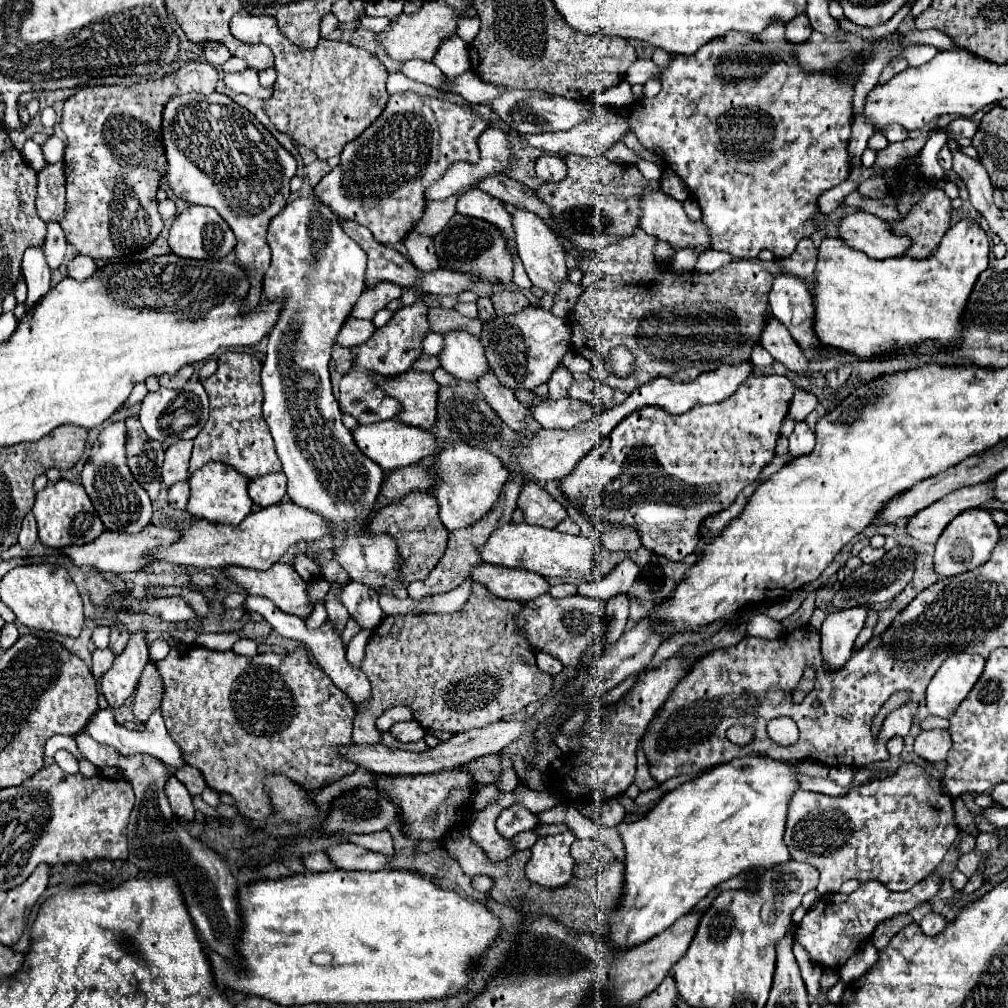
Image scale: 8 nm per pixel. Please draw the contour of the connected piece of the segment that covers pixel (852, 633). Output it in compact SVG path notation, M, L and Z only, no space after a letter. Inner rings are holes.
M855 606L853 610L839 610L825 618L821 626L821 652L823 660L835 670L849 660L853 642L861 632L869 606Z

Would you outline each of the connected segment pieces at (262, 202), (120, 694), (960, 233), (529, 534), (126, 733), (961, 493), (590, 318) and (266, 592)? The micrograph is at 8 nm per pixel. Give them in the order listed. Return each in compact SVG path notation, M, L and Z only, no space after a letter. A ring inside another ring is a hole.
M213 92L209 96L201 94L185 94L185 96L173 96L169 98L169 104L165 104L165 112L161 118L161 140L167 156L167 184L173 192L173 198L183 200L187 204L203 204L213 206L219 216L229 224L233 230L237 244L235 244L235 256L237 266L247 274L249 278L249 292L241 304L241 312L251 312L261 302L261 282L263 274L269 268L271 262L271 250L265 240L267 226L279 210L285 208L289 198L289 180L295 174L295 158L279 146L279 142L273 138L273 134L243 106L233 102L229 96Z
M137 630L131 634L125 652L121 652L121 656L115 658L111 670L107 670L105 676L101 676L101 692L111 708L123 706L127 696L137 688L139 676L147 660L147 632Z
M971 218L959 220L955 226L951 226L943 236L937 252L927 260L915 260L907 256L871 260L861 250L845 246L839 238L825 238L819 246L819 256L813 272L813 332L821 344L855 352L857 356L881 356L881 352L887 354L889 348L905 348L921 344L923 340L931 340L941 346L957 344L961 340L957 332L961 312L965 310L977 276L987 268L987 264L989 238L985 230Z
M507 522L491 532L487 542L479 546L479 556L483 562L501 564L509 568L523 568L541 576L573 576L583 578L595 568L597 544L583 536L571 536L557 530L529 526L525 522Z
M97 710L97 714L89 720L89 724L85 726L85 730L87 730L97 742L101 742L101 744L105 744L105 746L111 746L111 748L117 748L117 752L123 754L123 756L133 756L133 754L147 752L147 754L151 754L151 756L157 756L159 760L163 760L165 764L169 764L169 766L173 766L173 768L185 766L177 744L169 738L169 734L167 734L167 730L165 730L161 710L153 710L153 714L151 714L147 726L145 726L145 730L127 730L125 726L121 726L121 724L115 722L115 718L111 716L109 710Z
M975 484L969 488L959 488L957 492L949 492L941 500L933 502L931 506L919 510L909 518L907 532L909 536L935 544L941 536L943 528L963 510L969 508L983 508L987 502L993 500L993 492L987 484Z
M637 228L631 236L623 238L621 242L611 244L595 254L587 254L577 262L581 272L601 274L601 280L579 296L573 312L567 318L571 328L573 350L591 362L593 378L621 392L633 392L635 388L659 376L665 376L677 382L689 382L697 378L701 372L715 370L721 364L747 362L751 356L751 346L759 342L765 316L767 316L765 304L769 304L767 294L771 288L773 276L767 270L763 270L757 262L733 260L715 272L703 274L699 270L691 270L685 274L677 274L655 260L653 252L657 242L659 240L655 236L649 236L641 232L641 228ZM615 346L625 346L635 356L635 370L627 378L617 378L609 374L603 364L603 360L607 358L607 352Z
M277 562L265 572L231 566L225 568L225 574L247 594L269 598L279 610L287 614L295 614L299 618L307 618L311 614L311 608L305 598L307 582L303 582L301 576L287 564Z

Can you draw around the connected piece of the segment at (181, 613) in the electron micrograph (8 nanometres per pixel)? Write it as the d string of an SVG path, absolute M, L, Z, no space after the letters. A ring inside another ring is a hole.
M159 598L159 600L151 600L151 602L131 602L131 606L125 606L123 610L129 612L149 612L149 614L157 614L167 622L179 622L179 620L191 620L195 618L195 612L191 610L191 606L179 598Z

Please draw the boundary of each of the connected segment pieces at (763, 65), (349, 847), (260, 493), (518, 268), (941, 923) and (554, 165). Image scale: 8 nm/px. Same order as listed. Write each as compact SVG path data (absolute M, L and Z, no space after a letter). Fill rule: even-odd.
M773 20L773 24L769 24L769 28L765 28L765 32L757 34L755 38L741 32L729 32L725 40L711 40L693 56L671 56L665 68L659 68L653 60L637 60L627 70L625 80L633 84L645 84L653 80L655 74L659 74L663 90L655 98L639 100L635 106L631 106L631 112L625 120L617 120L613 110L601 106L601 112L597 112L593 120L587 120L585 124L579 124L567 132L529 136L517 134L517 130L509 128L501 118L497 118L489 106L469 104L463 96L453 92L443 94L431 86L413 82L403 74L389 76L387 92L397 94L411 90L419 96L431 96L471 108L489 126L495 124L507 134L521 138L525 144L553 154L603 156L615 142L621 140L625 132L633 132L647 150L653 150L661 160L665 160L689 186L691 196L701 206L703 222L709 228L711 250L729 252L733 258L755 258L763 248L767 248L777 258L787 258L795 252L795 246L801 238L815 232L813 214L817 212L819 194L841 184L849 174L851 164L847 156L847 142L853 122L853 88L825 70L801 70L797 56L793 56L793 48L797 48L797 44L785 38L785 28L787 22Z
M349 842L327 850L327 854L331 856L331 860L335 862L337 868L347 870L347 872L349 870L367 870L367 872L387 870L387 868L391 868L391 858L393 858L393 856L379 854L379 852L365 850L361 846L349 844Z
M273 472L249 482L249 496L259 506L273 506L281 502L287 492L287 480L283 472Z
M517 260L517 264L515 264L513 282L515 282L519 288L531 288L531 286L533 286L533 284L531 284L531 280L529 280L529 276L527 276L527 274L525 274L525 270L523 270L521 260Z
M929 912L929 914L923 918L923 922L921 922L921 930L923 930L923 934L927 934L927 936L939 934L945 926L947 926L947 920L945 920L941 914L935 914L935 912Z
M545 154L545 156L537 158L537 162L535 162L535 172L537 172L537 176L539 176L541 180L545 180L545 182L559 182L559 180L563 180L565 174L567 174L567 166L565 166L563 158L553 158L553 156Z

